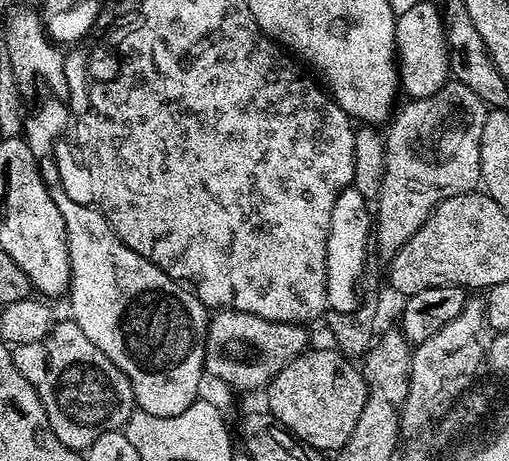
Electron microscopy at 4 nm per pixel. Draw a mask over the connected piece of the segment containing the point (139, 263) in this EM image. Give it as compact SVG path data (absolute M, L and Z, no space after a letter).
M48 97L48 100L37 109L36 112L29 114L23 122L22 137L30 145L30 149L34 153L34 157L40 160L40 172L44 178L44 184L48 186L50 197L54 197L54 205L58 205L58 213L62 213L62 221L66 221L66 239L68 248L70 249L70 273L72 274L72 282L68 284L67 294L72 295L72 315L71 322L78 325L78 329L82 329L82 333L86 333L86 337L90 337L90 341L94 341L94 345L102 353L106 353L106 357L110 357L110 361L114 361L114 365L118 365L118 369L122 369L122 373L126 373L126 377L132 386L132 392L136 398L136 407L146 413L154 413L154 417L174 417L178 413L182 413L186 409L190 409L190 405L196 402L201 394L200 382L206 379L204 369L204 346L206 345L206 337L208 336L208 324L210 322L209 308L196 295L195 290L189 289L185 284L170 278L165 271L158 269L158 265L151 263L146 257L142 257L134 249L130 249L122 242L114 233L114 229L106 221L106 217L100 212L99 206L91 205L87 207L84 203L72 199L70 192L64 188L64 179L60 176L60 167L56 164L56 159L52 154L56 151L56 142L60 139L60 134L68 127L68 119L70 123L70 111L60 104L61 100L56 97Z

